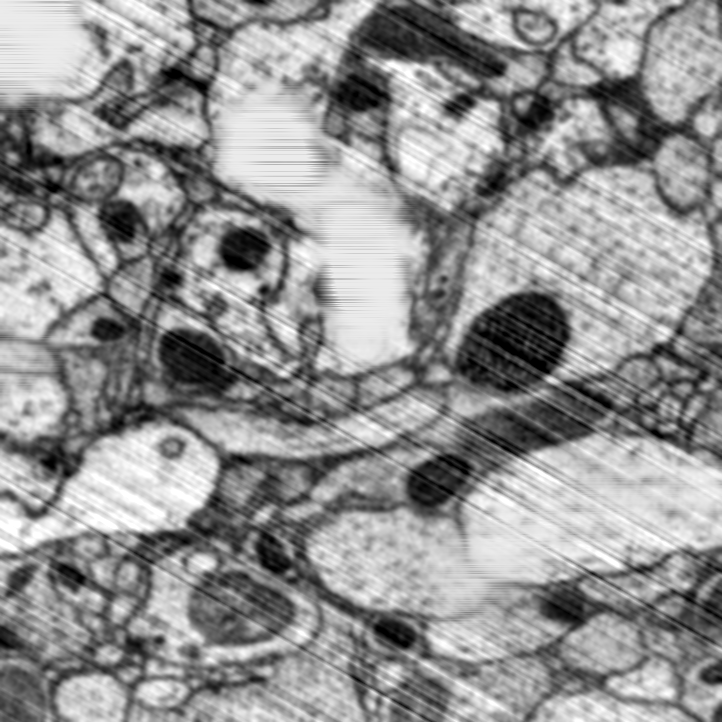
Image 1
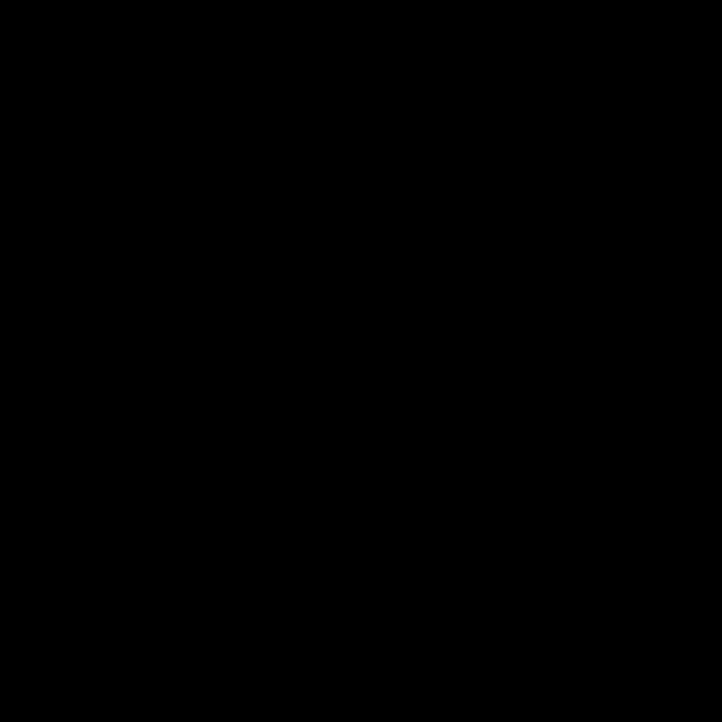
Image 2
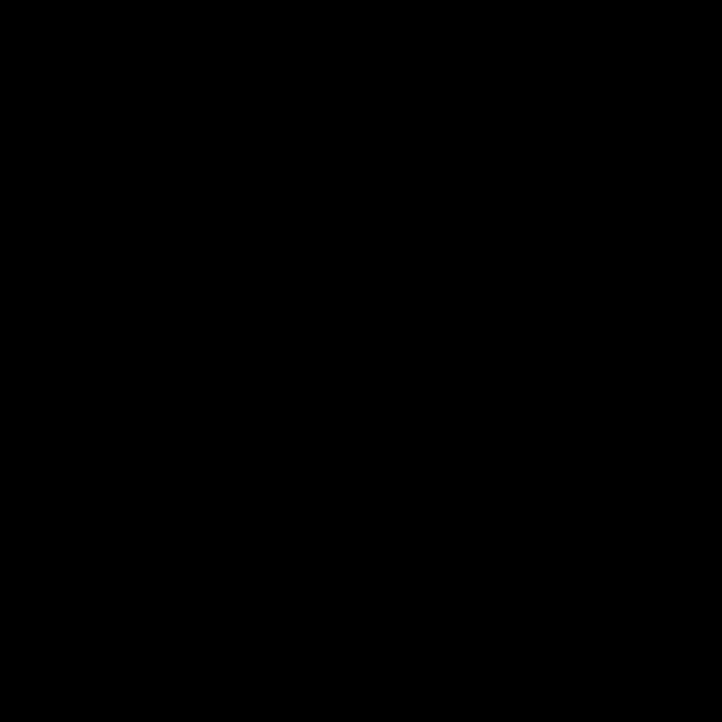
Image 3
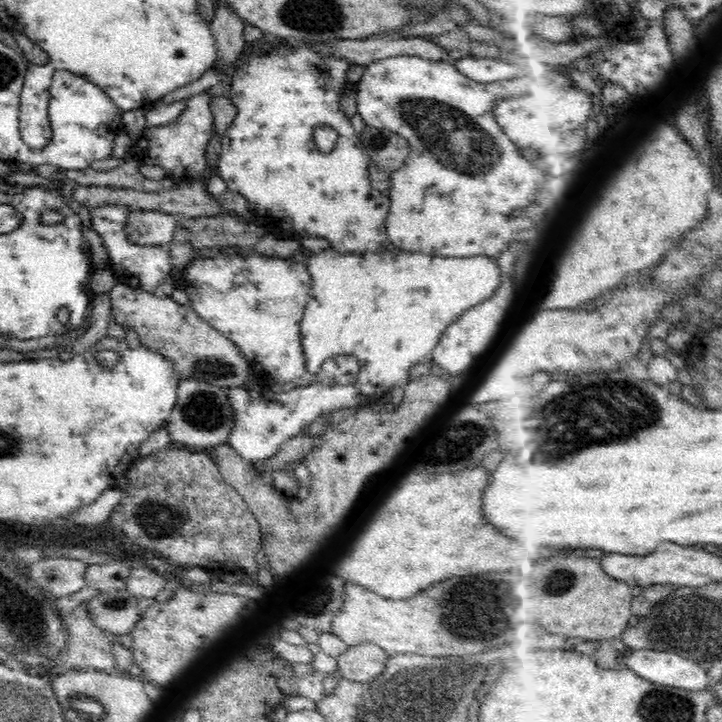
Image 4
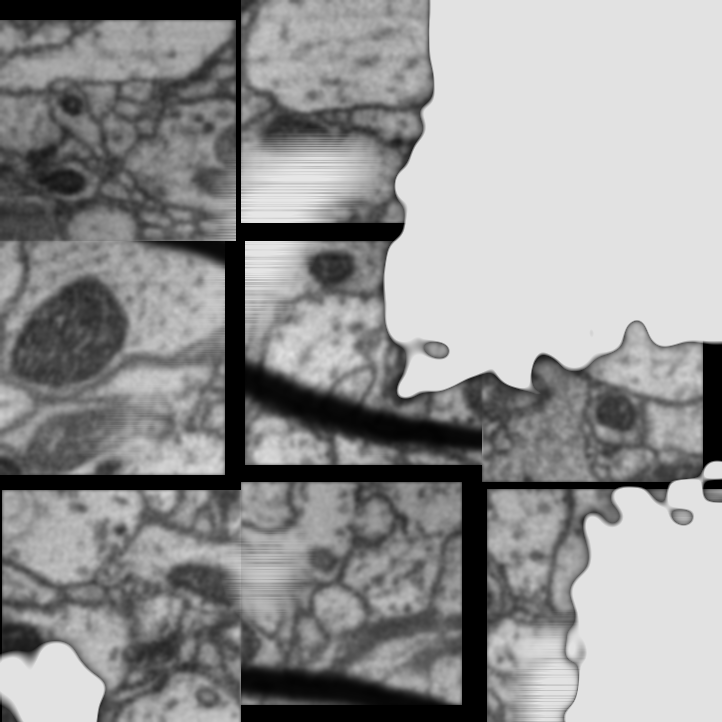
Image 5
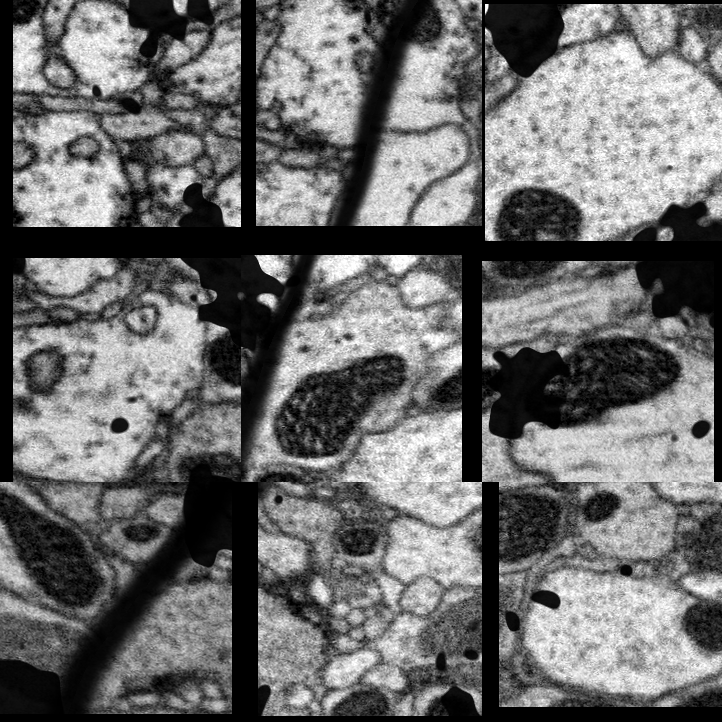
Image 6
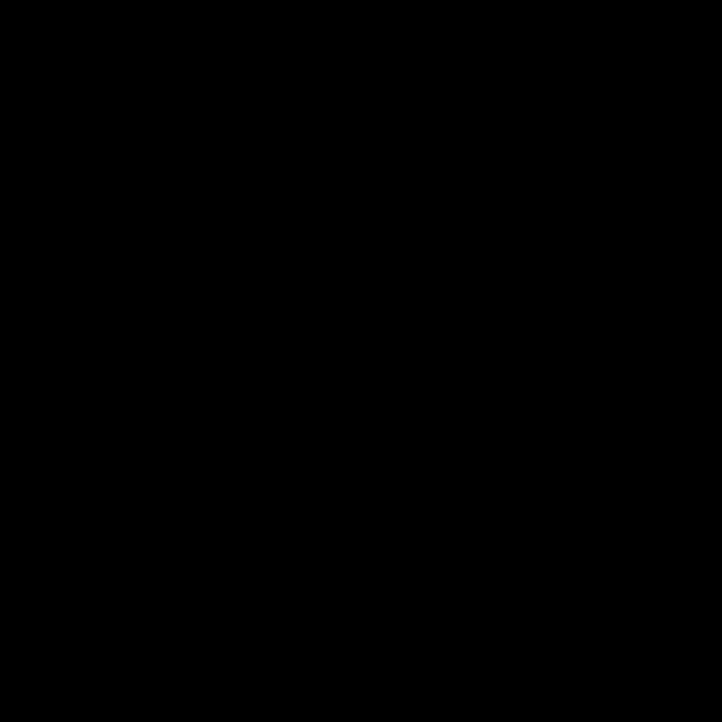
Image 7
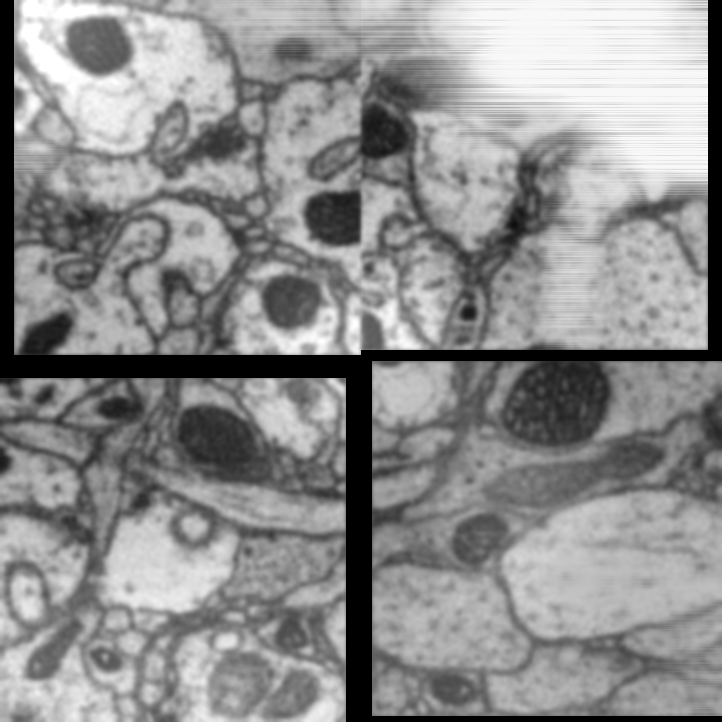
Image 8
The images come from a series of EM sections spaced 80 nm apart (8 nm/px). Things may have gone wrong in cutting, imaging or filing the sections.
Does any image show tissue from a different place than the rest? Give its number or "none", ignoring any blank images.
none

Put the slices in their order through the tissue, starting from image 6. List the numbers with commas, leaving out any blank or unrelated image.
6, 4, 5, 1, 8

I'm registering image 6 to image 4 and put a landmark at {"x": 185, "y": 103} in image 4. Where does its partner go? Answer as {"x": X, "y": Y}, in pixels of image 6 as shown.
{"x": 214, "y": 31}

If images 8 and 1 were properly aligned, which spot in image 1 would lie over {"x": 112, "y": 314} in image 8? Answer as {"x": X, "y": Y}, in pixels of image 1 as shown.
{"x": 61, "y": 258}

